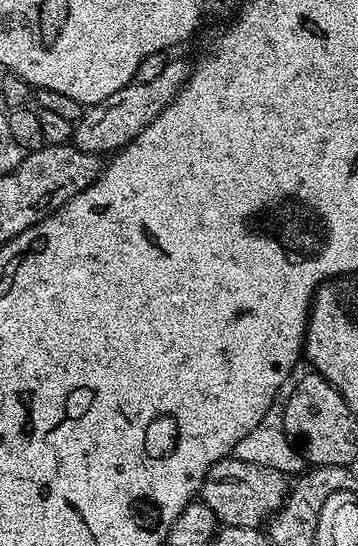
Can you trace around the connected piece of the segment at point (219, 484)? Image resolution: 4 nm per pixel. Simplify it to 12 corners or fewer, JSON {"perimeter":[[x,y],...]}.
{"perimeter":[[230,457],[199,499],[218,524],[260,528],[285,504],[279,469]]}

